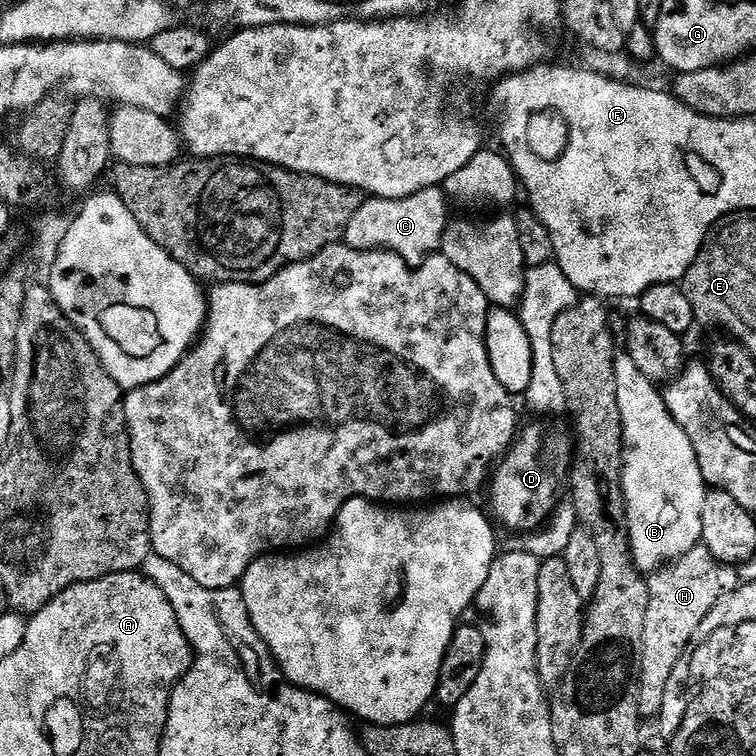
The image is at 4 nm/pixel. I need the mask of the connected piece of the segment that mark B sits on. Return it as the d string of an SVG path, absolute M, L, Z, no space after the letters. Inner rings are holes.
M627 354L617 355L614 362L614 382L618 386L618 410L622 414L624 435L624 465L620 471L620 485L624 495L624 523L628 529L628 545L632 547L632 561L636 569L651 574L665 564L694 550L702 541L702 502L709 489L698 466L694 446L686 438L686 430L674 422L666 406L661 389L652 383Z

